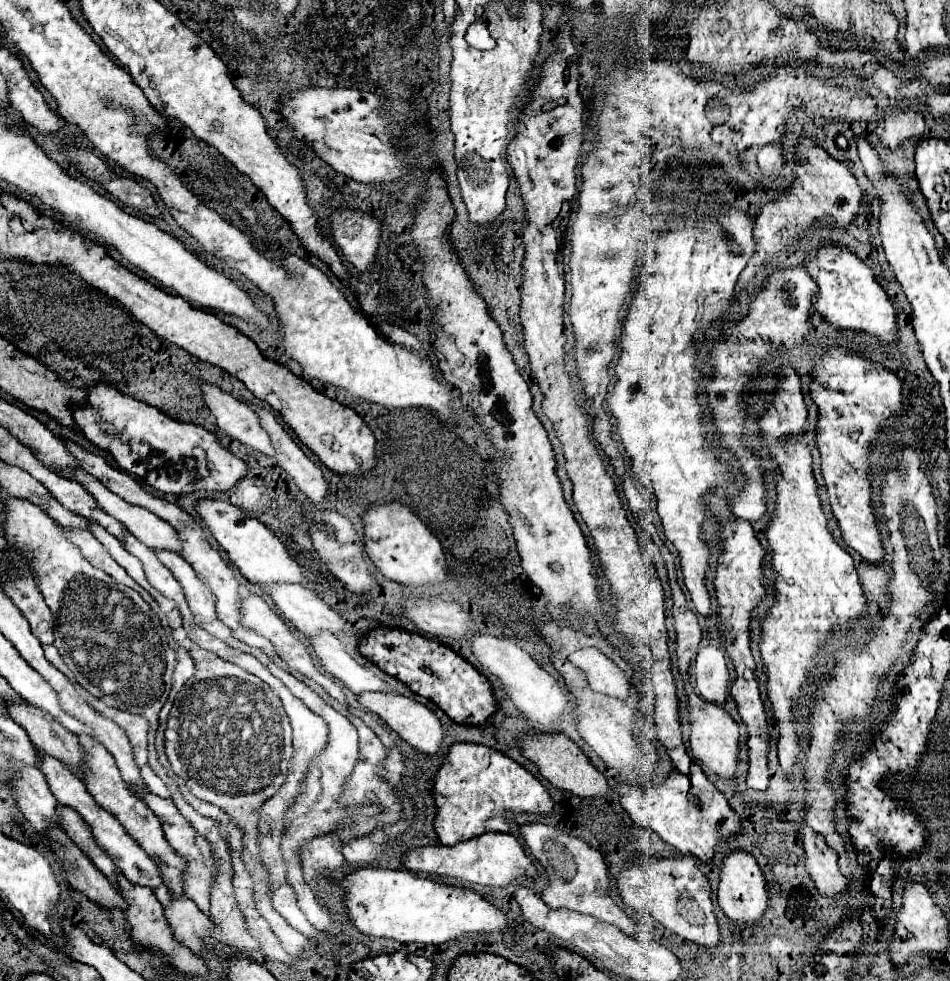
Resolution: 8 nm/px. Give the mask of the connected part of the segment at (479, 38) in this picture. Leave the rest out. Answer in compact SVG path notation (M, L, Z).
M475 22L468 27L465 39L471 46L479 50L491 50L496 46L495 40L481 22Z

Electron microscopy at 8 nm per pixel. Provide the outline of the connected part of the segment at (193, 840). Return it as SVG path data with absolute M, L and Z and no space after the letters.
M145 794L147 796L147 804L149 808L157 814L157 818L163 824L163 832L165 838L169 838L169 844L187 860L187 872L185 872L185 896L191 898L201 912L205 912L205 916L211 918L211 890L215 886L215 878L217 878L217 858L213 854L213 846L209 844L207 838L199 836L193 826L189 826L189 822L179 814L179 810L173 806L173 800L165 800L159 798L155 794Z

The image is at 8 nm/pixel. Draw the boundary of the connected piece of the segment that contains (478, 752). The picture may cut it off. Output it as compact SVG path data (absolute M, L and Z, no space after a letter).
M453 744L435 776L435 832L443 846L455 846L487 832L511 832L507 812L553 814L553 800L543 784L515 760L481 744Z

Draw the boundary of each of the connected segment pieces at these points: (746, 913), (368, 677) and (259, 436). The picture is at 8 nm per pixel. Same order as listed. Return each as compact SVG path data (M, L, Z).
M735 850L733 854L729 854L725 858L717 898L719 898L719 906L725 912L725 916L739 924L755 926L763 920L763 914L769 908L769 886L767 886L767 880L763 876L757 860L751 854L743 852L743 850Z
M329 632L319 634L317 638L309 638L315 654L319 656L323 668L339 678L355 696L363 692L391 692L391 686L373 674L367 666L357 662L345 646L339 642L339 638L331 636Z
M203 384L203 398L213 416L217 418L217 426L231 436L233 440L239 440L245 446L251 446L253 450L267 454L271 460L277 462L277 454L273 444L269 442L267 430L259 424L259 418L253 408L239 402L231 394L219 390L213 384Z

